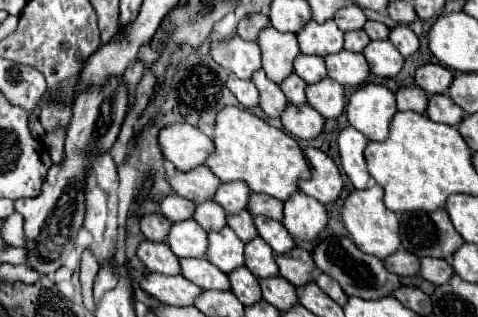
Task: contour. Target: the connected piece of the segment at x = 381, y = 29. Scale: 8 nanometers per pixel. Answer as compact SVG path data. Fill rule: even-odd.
M368 20L368 22L364 24L364 30L366 30L366 34L368 34L372 40L386 40L386 38L388 38L388 26L384 26L382 22Z

